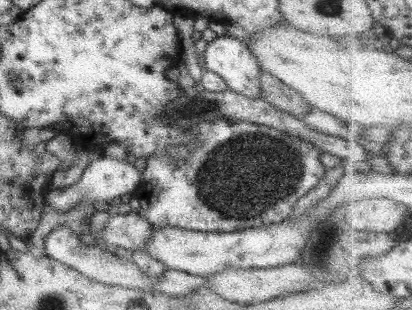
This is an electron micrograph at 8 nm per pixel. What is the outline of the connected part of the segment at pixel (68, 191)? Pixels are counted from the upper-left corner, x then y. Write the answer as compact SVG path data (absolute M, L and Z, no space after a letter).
M101 156L96 161L89 163L76 184L55 191L50 190L47 193L47 205L56 209L56 211L70 211L80 203L90 203L92 205L94 202L101 201L110 203L114 198L132 194L140 186L142 175L135 165L128 163L127 160L121 161L120 159L109 159Z

